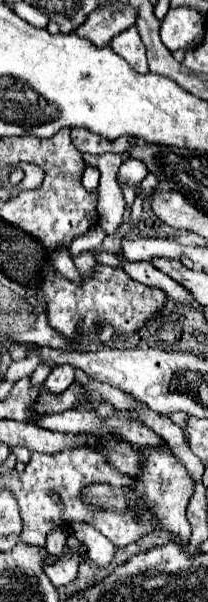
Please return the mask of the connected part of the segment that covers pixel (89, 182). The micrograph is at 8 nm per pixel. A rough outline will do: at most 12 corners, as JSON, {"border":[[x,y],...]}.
{"border":[[87,166],[83,186],[95,190],[99,184],[99,170]]}

